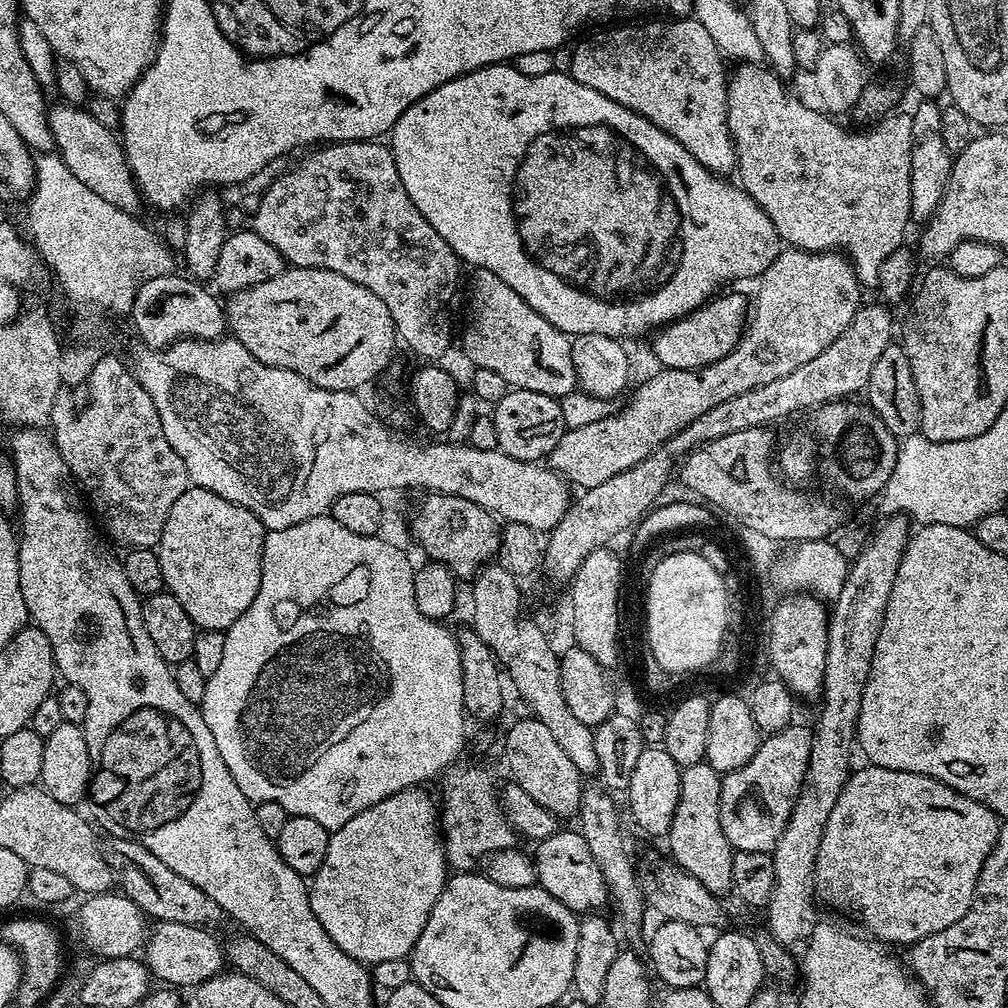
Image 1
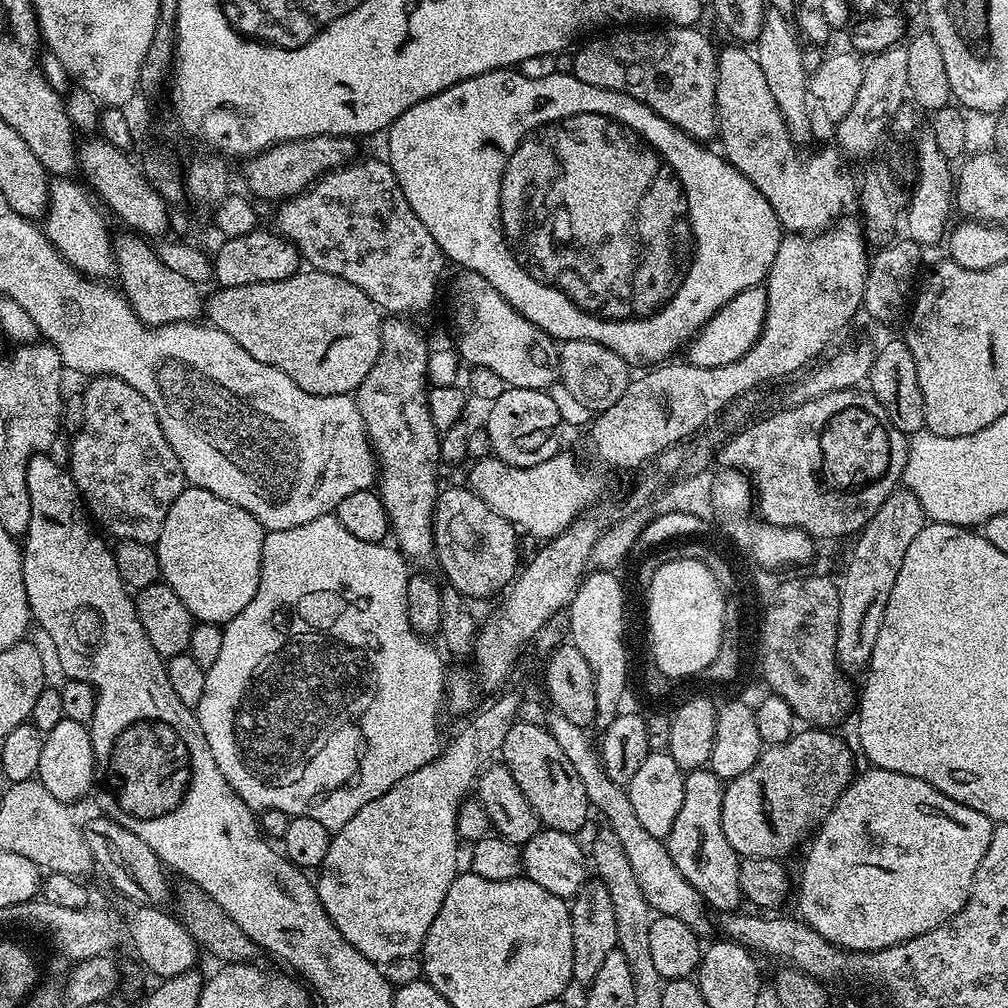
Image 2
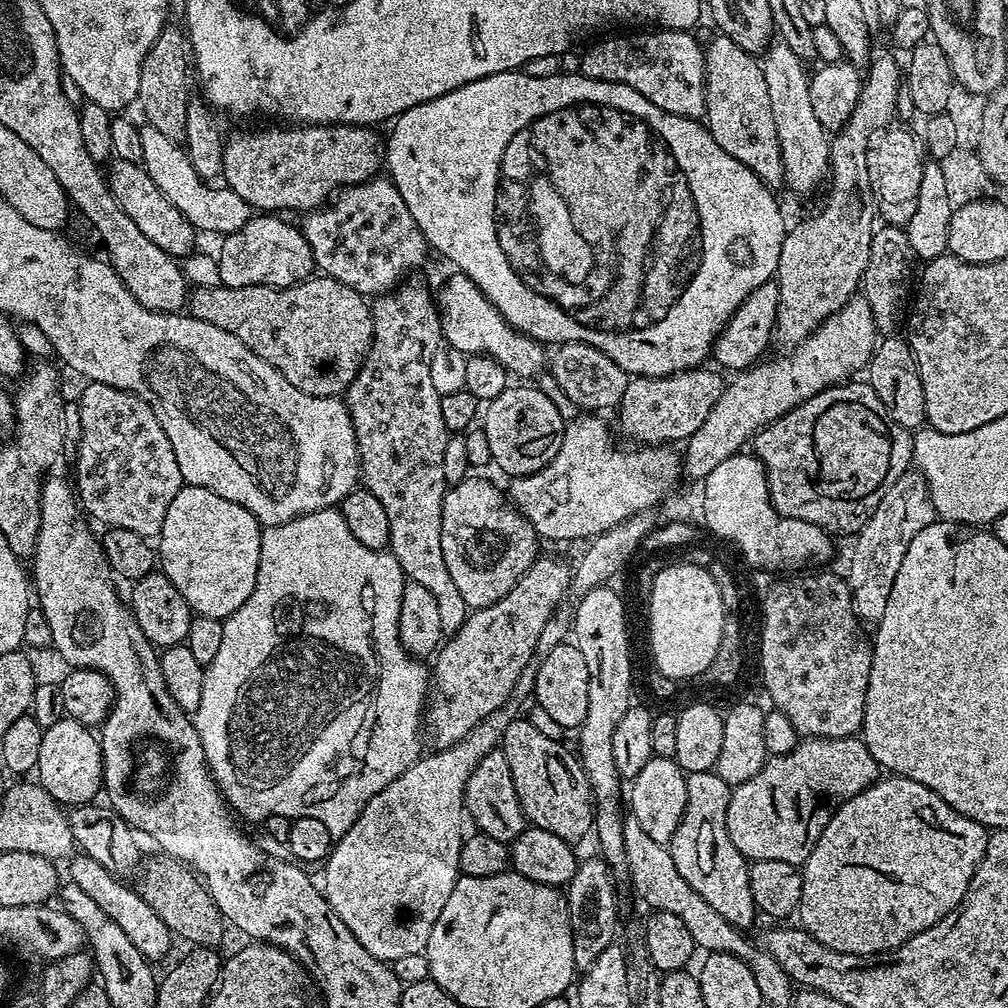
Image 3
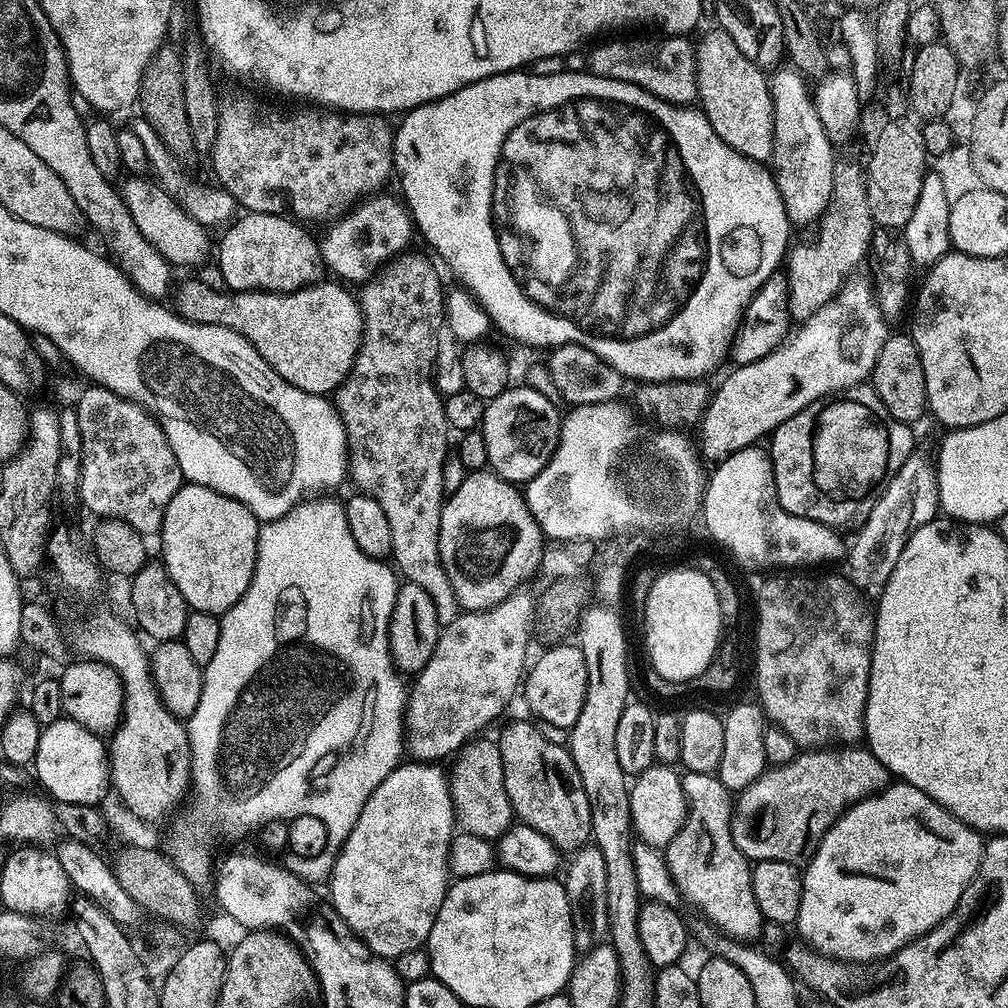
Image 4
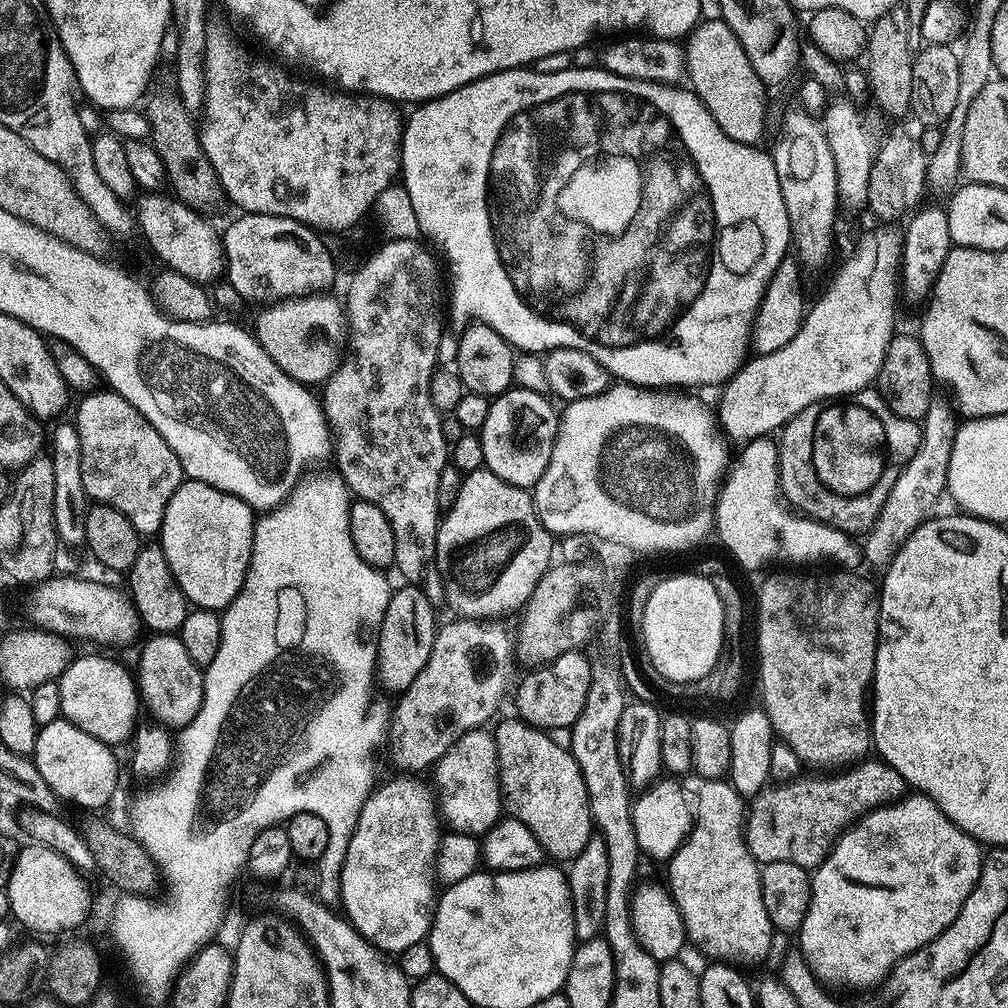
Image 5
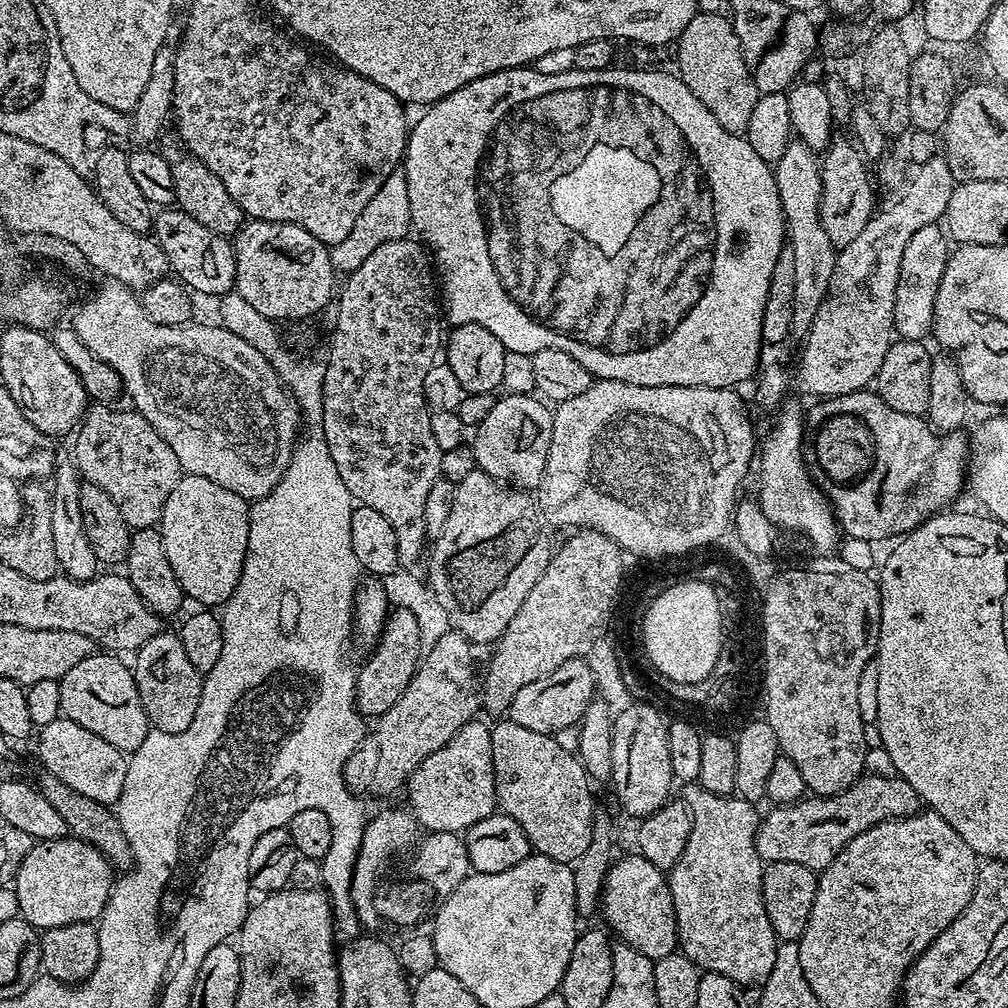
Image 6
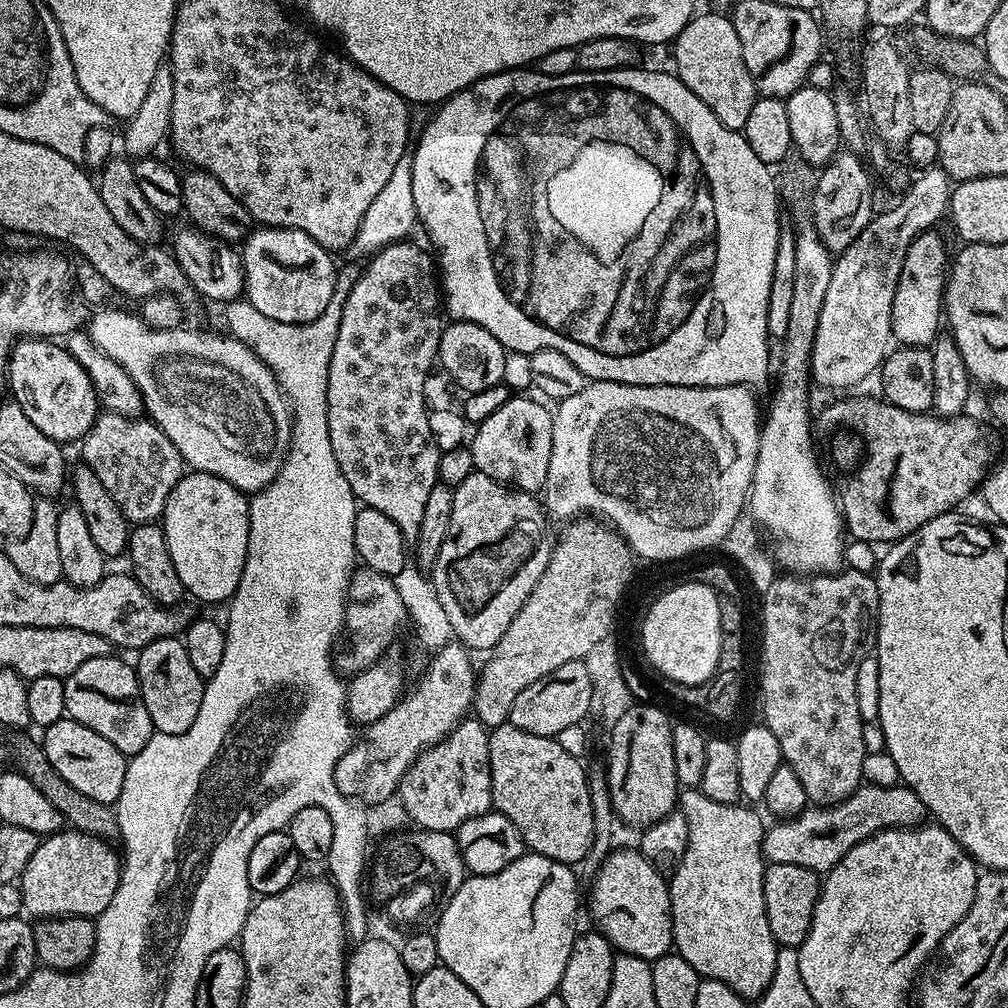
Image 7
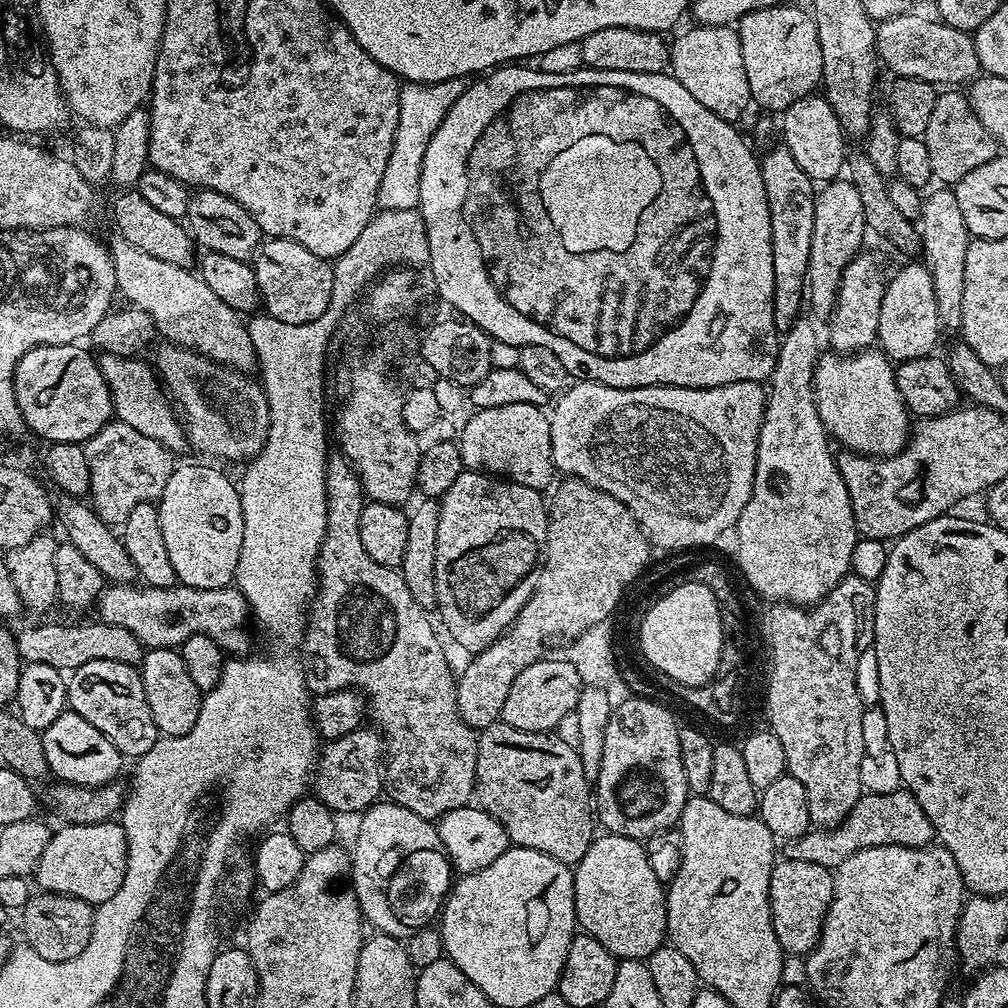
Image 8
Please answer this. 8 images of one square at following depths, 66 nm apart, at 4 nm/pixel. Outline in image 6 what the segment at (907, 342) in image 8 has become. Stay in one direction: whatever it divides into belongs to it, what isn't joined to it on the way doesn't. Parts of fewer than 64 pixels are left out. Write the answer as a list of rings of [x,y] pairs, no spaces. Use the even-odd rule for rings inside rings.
[[[939,223],[924,226],[910,236],[910,242],[902,253],[901,269],[898,271],[897,296],[894,298],[893,326],[897,337],[905,340],[923,341],[924,335],[934,328],[934,302],[938,294],[938,286],[942,282],[942,274],[946,270],[946,262],[950,251],[950,240],[945,229]]]

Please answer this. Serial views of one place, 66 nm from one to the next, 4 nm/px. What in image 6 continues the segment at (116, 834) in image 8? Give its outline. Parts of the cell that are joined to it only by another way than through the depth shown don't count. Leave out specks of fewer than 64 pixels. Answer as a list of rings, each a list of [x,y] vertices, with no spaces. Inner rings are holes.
[[[65,838],[33,843],[30,854],[22,858],[14,887],[20,916],[33,928],[43,930],[66,926],[70,922],[99,921],[108,904],[113,883],[114,868],[107,856],[84,840]]]

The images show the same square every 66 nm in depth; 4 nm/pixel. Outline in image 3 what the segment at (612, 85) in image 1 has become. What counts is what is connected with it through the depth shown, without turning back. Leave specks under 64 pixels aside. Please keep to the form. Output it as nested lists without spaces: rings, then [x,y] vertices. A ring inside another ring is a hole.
[[[636,30],[633,36],[608,36],[588,49],[583,49],[580,58],[580,72],[591,80],[605,80],[615,84],[625,84],[638,94],[642,94],[654,106],[679,116],[689,116],[700,120],[706,106],[704,93],[704,48],[692,37],[691,31],[673,32],[671,30]]]

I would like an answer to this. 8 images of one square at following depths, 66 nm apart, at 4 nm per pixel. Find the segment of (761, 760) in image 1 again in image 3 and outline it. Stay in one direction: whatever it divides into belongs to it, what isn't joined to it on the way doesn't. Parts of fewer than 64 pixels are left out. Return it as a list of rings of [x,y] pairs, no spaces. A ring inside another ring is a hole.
[[[856,736],[801,739],[790,754],[769,756],[750,782],[732,788],[728,803],[730,842],[738,846],[749,862],[769,860],[803,866],[832,815],[881,776],[880,764],[863,739]]]

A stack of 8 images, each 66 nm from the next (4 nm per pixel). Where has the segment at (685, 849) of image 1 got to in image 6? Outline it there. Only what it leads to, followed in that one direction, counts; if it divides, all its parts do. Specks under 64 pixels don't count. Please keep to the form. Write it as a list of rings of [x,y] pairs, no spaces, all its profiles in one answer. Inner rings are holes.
[[[698,782],[683,785],[682,791],[683,803],[688,805],[688,813],[692,815],[692,829],[686,850],[682,850],[682,858],[672,867],[668,876],[679,951],[704,972],[722,974],[741,986],[762,986],[774,967],[778,941],[770,926],[770,918],[766,918],[766,906],[762,898],[764,864],[756,849],[756,830],[761,822],[761,817],[756,816],[757,805],[735,795],[710,794],[710,790]]]

